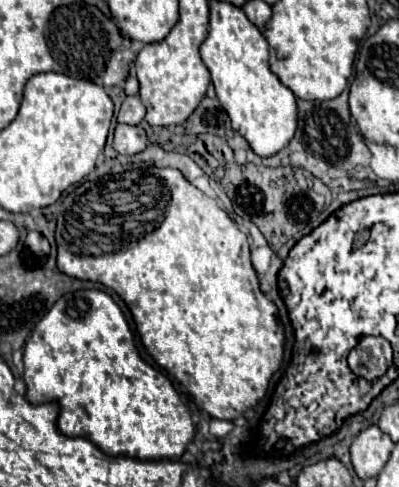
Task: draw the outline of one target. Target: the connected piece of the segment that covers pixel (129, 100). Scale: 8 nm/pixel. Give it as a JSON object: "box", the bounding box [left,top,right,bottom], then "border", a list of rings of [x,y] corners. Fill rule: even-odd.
{"box":[117,96,145,124],"border":[[[127,96],[121,110],[119,110],[119,116],[117,116],[117,122],[123,122],[123,124],[139,124],[145,116],[145,106],[141,104],[139,96]]]}

